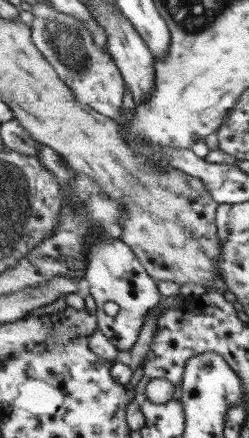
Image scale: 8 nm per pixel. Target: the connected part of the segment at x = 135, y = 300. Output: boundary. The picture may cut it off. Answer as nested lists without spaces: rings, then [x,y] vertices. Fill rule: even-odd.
[[[103,234],[91,236],[91,246],[87,248],[89,266],[85,270],[85,278],[90,284],[90,294],[96,302],[99,327],[108,338],[120,349],[121,354],[129,351],[139,338],[146,314],[161,302],[161,292],[157,288],[157,280],[141,263],[134,250],[123,240],[105,238]],[[115,302],[120,310],[114,316],[105,312],[105,304]]]

